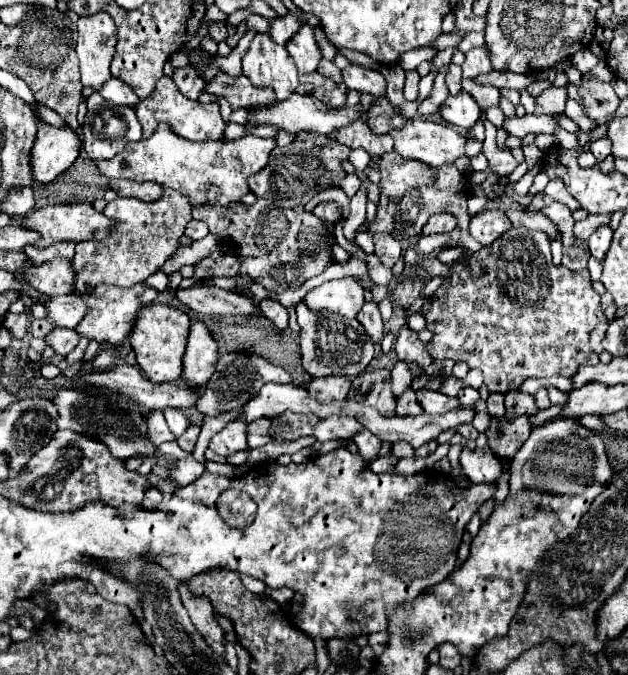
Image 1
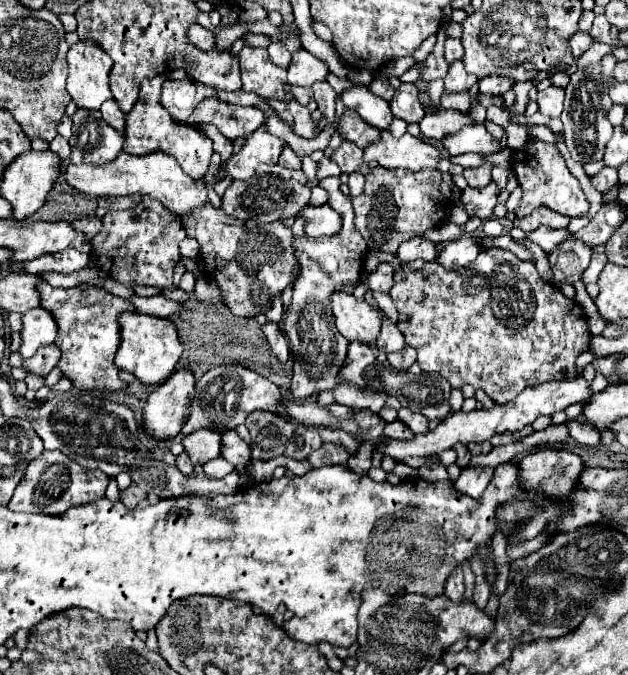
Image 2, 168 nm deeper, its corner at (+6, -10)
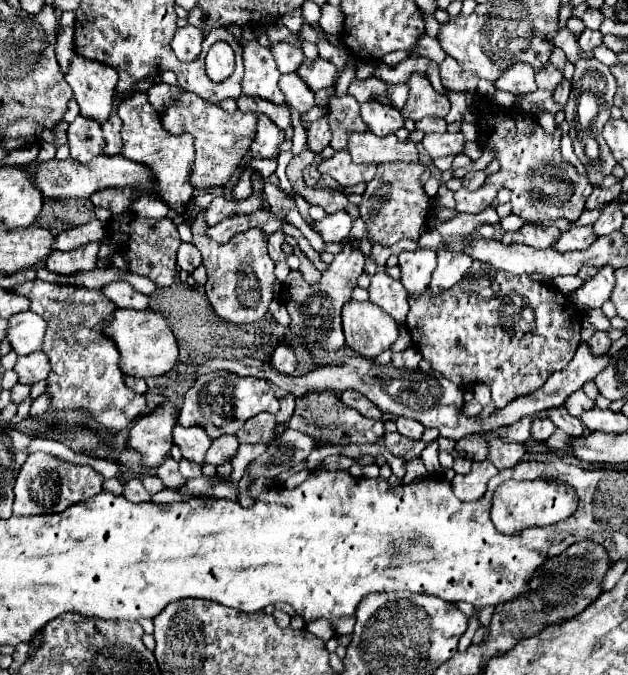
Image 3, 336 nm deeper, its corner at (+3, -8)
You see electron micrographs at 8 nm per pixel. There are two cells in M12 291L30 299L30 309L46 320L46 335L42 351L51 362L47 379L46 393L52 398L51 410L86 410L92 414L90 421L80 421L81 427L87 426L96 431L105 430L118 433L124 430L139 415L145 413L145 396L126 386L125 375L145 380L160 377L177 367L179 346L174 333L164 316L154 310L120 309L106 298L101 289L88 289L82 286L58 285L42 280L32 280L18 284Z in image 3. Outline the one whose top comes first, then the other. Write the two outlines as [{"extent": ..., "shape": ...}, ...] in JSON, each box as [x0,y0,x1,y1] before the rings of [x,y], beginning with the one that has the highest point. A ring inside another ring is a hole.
[{"extent":[12,280,147,433],"shape":[[[32,280],[18,284],[12,291],[30,299],[30,309],[46,320],[46,335],[42,344],[42,351],[51,362],[51,371],[47,379],[46,393],[52,398],[51,410],[86,410],[92,414],[90,421],[80,421],[81,427],[87,426],[96,431],[105,430],[118,433],[124,430],[139,415],[145,413],[147,400],[145,396],[134,392],[126,386],[125,374],[120,368],[120,351],[104,333],[104,324],[110,320],[117,309],[116,304],[106,298],[101,289],[88,289],[82,286],[58,285],[42,280]]]},{"extent":[104,308,179,380],"shape":[[[117,308],[104,324],[104,333],[120,351],[120,368],[125,375],[145,380],[160,377],[177,367],[179,346],[164,316],[154,310]]]}]

